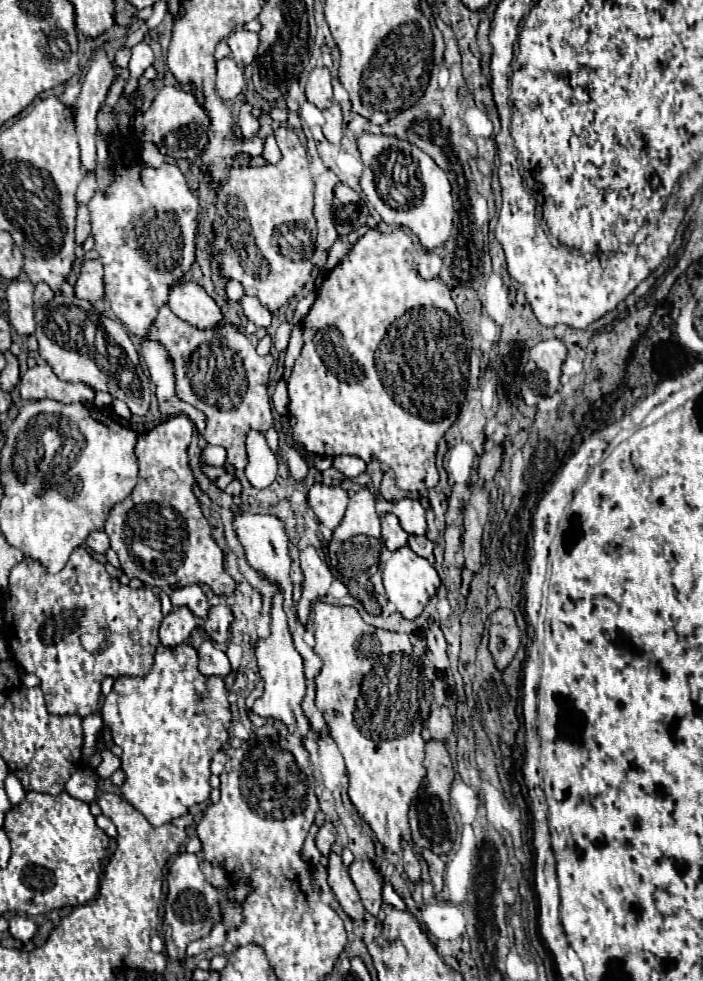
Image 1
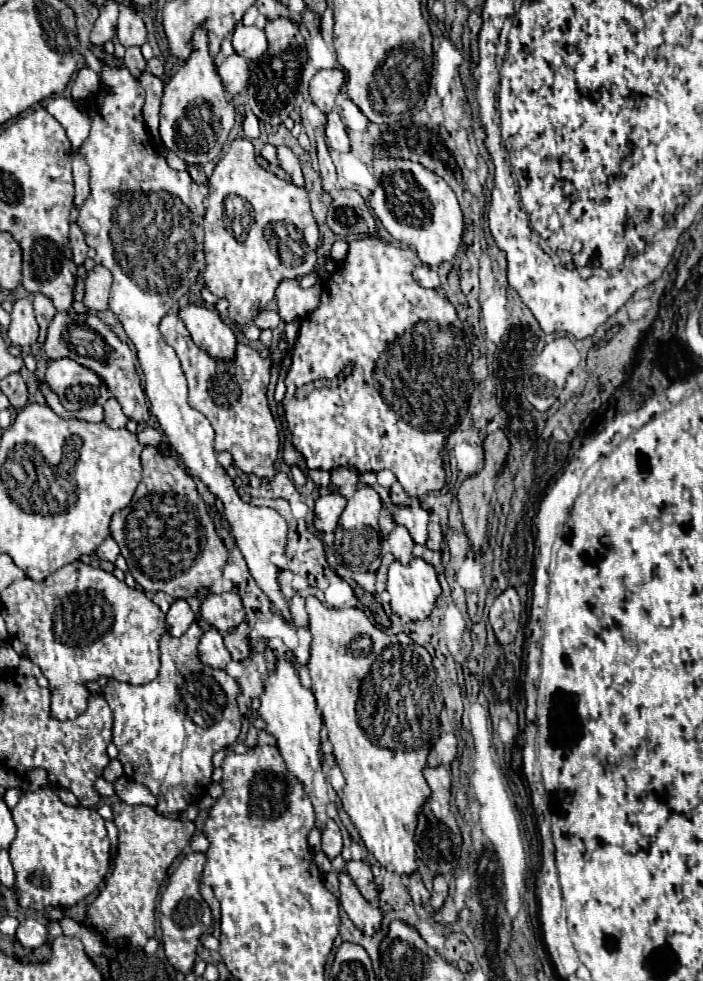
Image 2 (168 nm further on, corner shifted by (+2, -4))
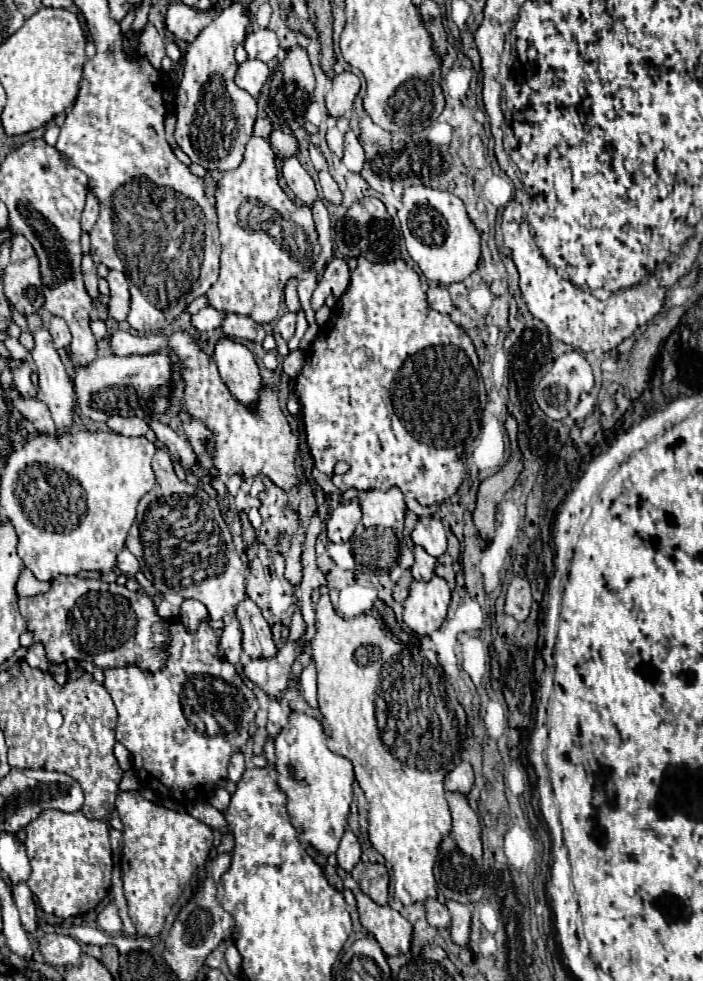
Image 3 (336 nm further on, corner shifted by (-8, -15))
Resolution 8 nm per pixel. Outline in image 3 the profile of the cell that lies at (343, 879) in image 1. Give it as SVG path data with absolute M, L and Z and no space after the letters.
M356 894L360 924L378 940L386 956L398 956L410 950L412 924L390 906L378 906L366 894Z

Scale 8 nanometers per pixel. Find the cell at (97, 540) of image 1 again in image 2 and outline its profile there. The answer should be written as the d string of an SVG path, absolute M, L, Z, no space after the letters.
M108 537L108 539L104 539L104 543L96 549L96 555L100 557L100 559L106 559L106 561L116 561L116 557L120 555L120 549L118 549L118 545L116 545L116 541L112 539L112 537Z

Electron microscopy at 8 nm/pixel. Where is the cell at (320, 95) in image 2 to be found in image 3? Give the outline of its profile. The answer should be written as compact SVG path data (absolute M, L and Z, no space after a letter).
M352 72L332 78L332 90L326 94L326 108L332 118L344 118L352 112L352 102L360 90L360 80Z

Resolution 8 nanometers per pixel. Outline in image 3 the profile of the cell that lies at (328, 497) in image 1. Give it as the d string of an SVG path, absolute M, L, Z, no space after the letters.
M346 502L340 504L338 508L332 510L330 518L328 518L328 540L330 542L348 542L350 536L354 534L356 524L360 522L360 504L358 502Z

